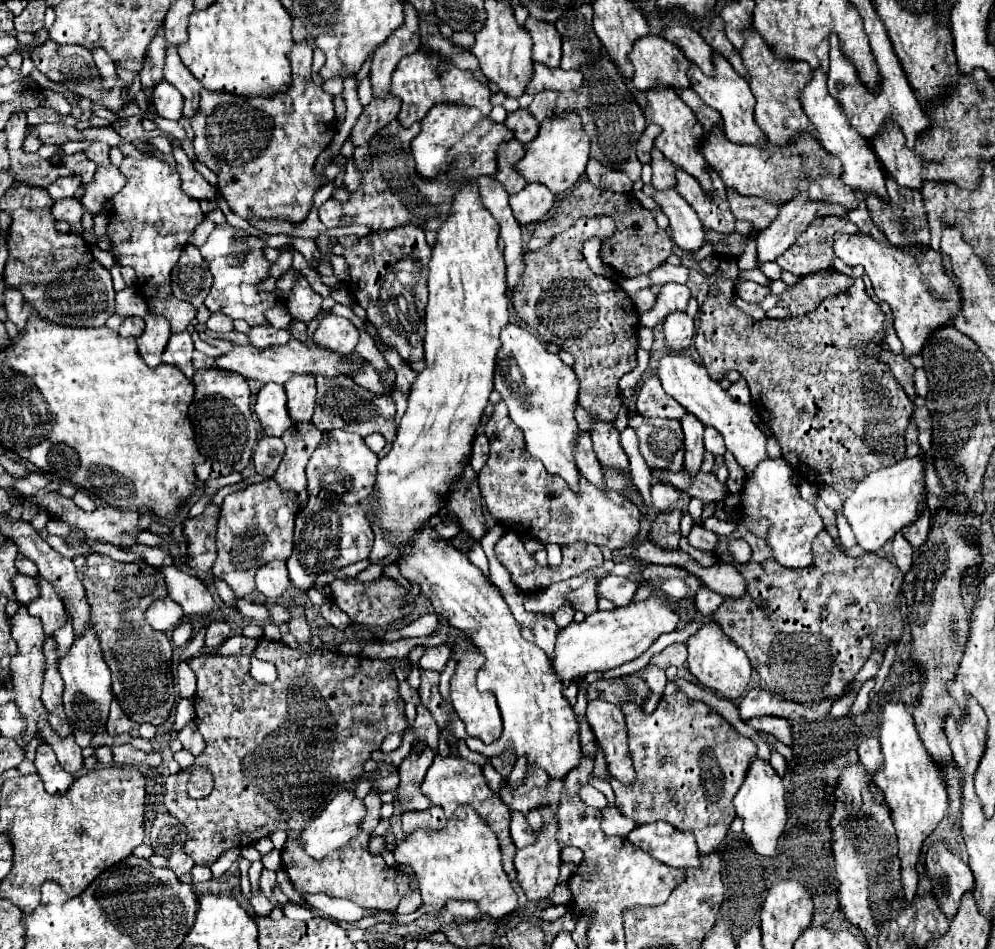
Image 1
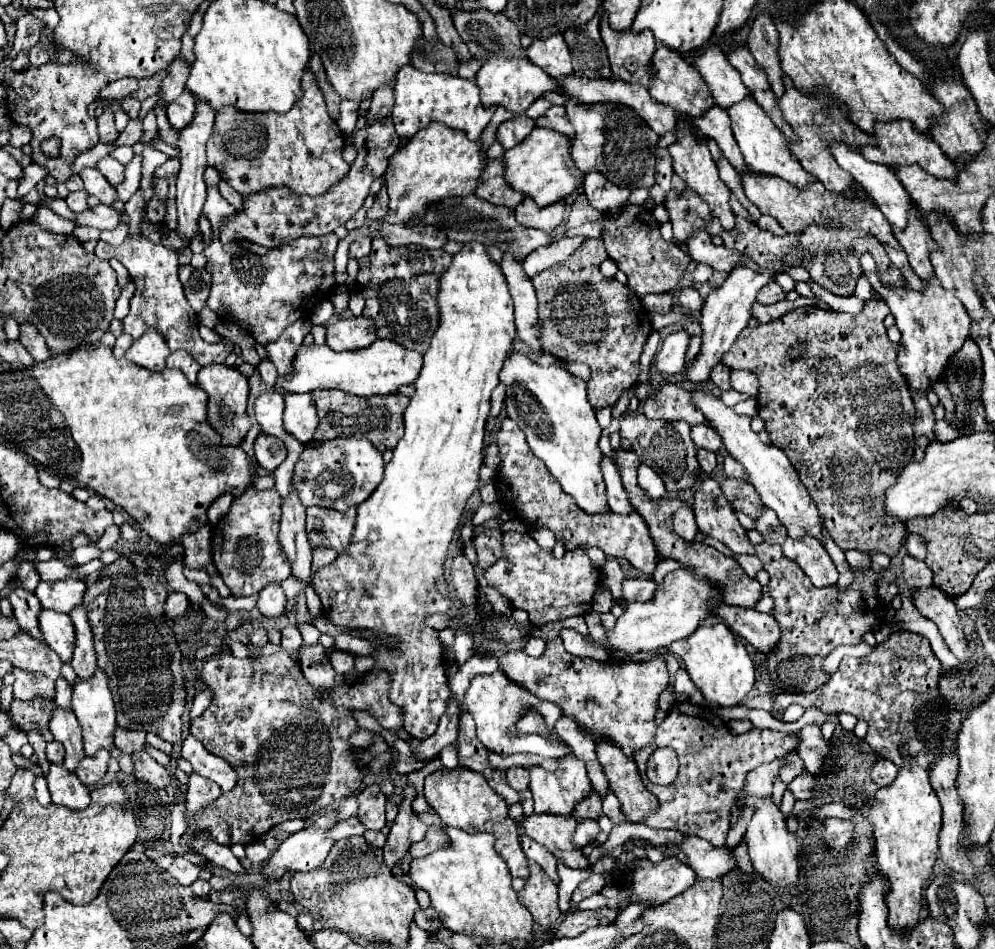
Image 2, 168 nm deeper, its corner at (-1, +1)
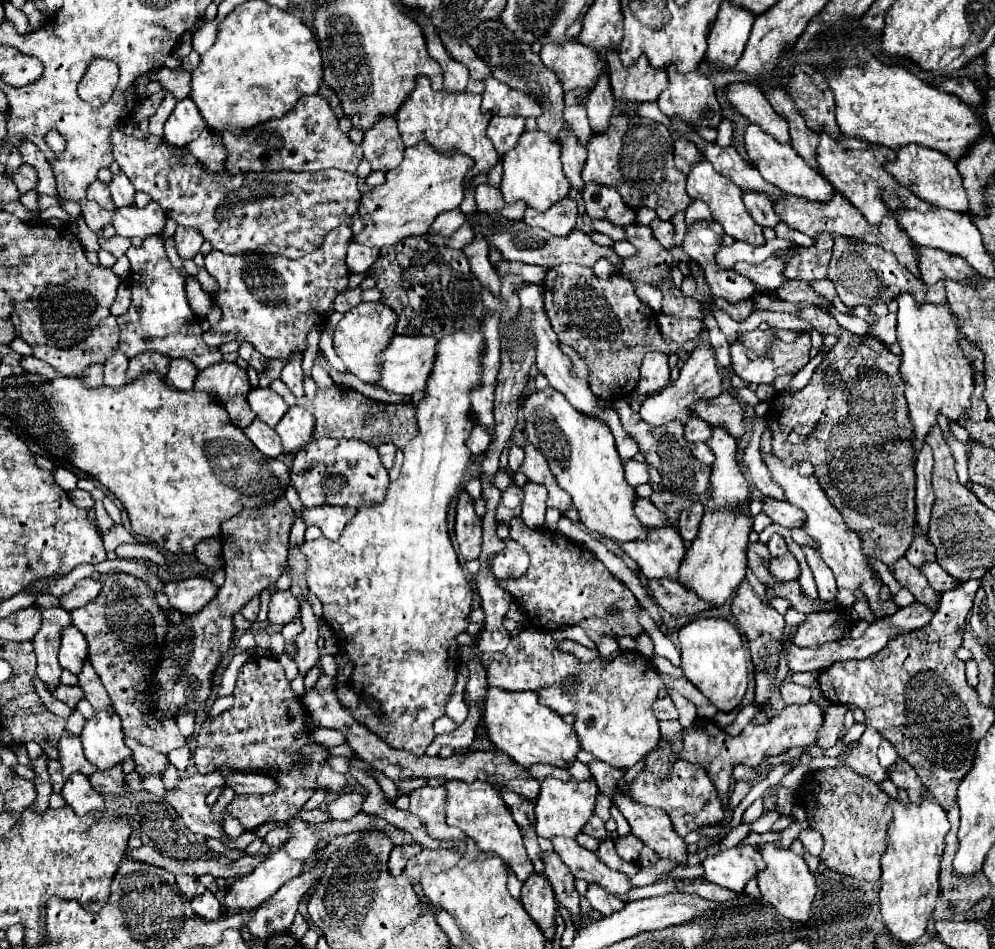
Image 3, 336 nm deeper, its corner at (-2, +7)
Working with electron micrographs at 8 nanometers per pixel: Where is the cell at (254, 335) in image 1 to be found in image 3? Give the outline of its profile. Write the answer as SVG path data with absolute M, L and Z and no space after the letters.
M293 353L293 357L289 357L289 361L285 361L283 373L281 373L281 381L295 393L295 397L303 395L303 353Z

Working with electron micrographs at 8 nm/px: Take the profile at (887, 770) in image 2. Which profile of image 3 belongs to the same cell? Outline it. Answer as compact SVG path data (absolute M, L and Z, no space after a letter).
M897 759L891 767L889 767L889 779L897 785L897 787L905 787L909 795L913 795L913 801L921 799L921 779L917 777L917 773L913 771L913 767L905 761L905 759Z

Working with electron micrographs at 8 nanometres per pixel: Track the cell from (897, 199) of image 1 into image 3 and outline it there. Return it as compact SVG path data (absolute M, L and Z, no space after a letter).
M913 245L917 259L919 259L919 271L921 281L927 285L937 283L939 279L953 279L953 281L965 281L973 277L973 269L967 261L961 261L957 255L945 253L941 249L921 247Z

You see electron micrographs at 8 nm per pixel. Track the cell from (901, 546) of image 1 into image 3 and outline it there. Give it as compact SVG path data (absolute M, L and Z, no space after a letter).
M935 561L933 563L925 563L923 567L921 567L921 573L927 577L927 581L929 581L929 585L933 587L933 589L937 589L937 591L949 591L949 589L955 589L957 585L959 585L959 581L955 581L953 577L949 577L949 573L945 573L943 569L941 569L941 565L937 565Z

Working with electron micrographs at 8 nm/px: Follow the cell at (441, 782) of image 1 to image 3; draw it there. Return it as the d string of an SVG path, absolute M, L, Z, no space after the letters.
M447 781L443 785L447 789L447 825L459 827L463 833L467 833L471 839L477 841L477 845L487 853L497 853L507 865L511 865L517 879L525 881L533 873L533 863L527 857L527 851L523 847L521 829L515 823L511 811L503 803L497 789L489 783L465 783L465 781Z

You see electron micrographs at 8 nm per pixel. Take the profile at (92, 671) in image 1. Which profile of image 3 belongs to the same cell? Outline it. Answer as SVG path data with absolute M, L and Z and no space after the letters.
M111 707L95 711L95 715L87 719L85 729L81 733L81 741L85 757L101 771L111 769L125 757L131 757L129 747L125 747L123 743L121 719Z

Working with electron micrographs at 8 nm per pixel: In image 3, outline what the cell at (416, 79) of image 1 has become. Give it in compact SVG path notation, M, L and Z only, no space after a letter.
M417 77L415 89L409 93L409 99L401 103L401 109L395 115L399 133L405 145L415 145L417 141L429 141L437 149L451 153L461 151L469 155L475 165L467 175L465 187L469 185L469 179L481 171L489 171L499 155L493 149L493 143L485 135L485 129L489 125L491 115L481 109L481 95L477 93L445 93L445 91L433 91L427 77Z

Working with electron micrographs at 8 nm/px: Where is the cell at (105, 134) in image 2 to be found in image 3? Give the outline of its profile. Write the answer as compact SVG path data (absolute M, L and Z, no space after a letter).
M119 129L111 133L113 159L135 189L151 195L179 225L195 227L221 253L279 253L299 259L317 249L325 235L351 217L361 203L361 179L339 169L317 173L201 173L199 161L173 145L153 145Z

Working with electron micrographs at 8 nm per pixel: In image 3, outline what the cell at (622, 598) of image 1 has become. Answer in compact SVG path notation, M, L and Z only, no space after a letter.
M649 579L647 591L651 599L657 601L657 605L673 617L687 617L709 609L707 603L703 603L691 591L671 579Z

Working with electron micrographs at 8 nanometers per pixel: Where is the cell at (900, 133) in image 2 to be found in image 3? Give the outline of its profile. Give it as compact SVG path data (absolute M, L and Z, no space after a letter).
M905 145L905 147L899 147L895 153L897 153L895 161L887 161L885 171L893 175L901 185L909 185L919 199L933 203L935 207L945 207L961 213L967 211L969 201L961 183L961 175L955 163L949 161L941 151L921 147L921 145Z

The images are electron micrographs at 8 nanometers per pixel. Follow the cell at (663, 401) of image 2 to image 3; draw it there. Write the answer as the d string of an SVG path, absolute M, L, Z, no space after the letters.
M721 393L709 401L703 401L703 399L695 401L691 405L691 413L701 417L713 427L727 429L727 433L731 433L735 439L743 435L743 413L745 411L739 405L739 401L731 397L729 393Z

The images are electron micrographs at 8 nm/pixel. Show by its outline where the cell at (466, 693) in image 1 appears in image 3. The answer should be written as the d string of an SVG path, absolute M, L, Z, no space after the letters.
M489 689L485 697L483 723L487 727L487 737L495 743L495 747L519 765L551 763L563 769L579 751L579 741L573 727L567 725L555 711L541 705L537 693L533 691Z

